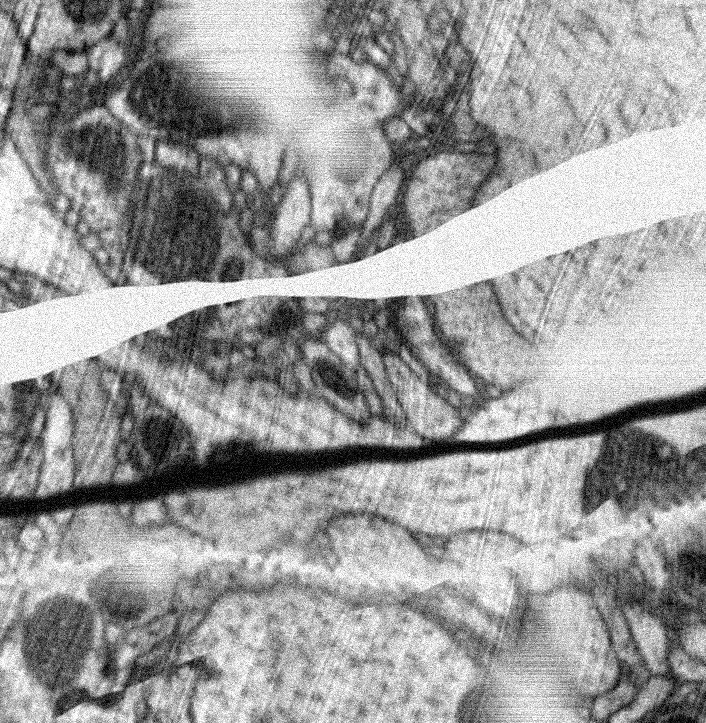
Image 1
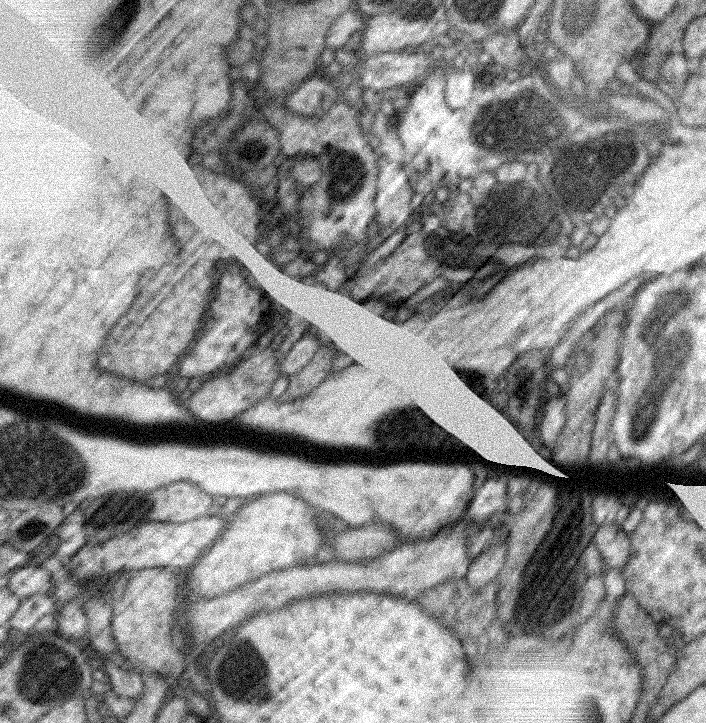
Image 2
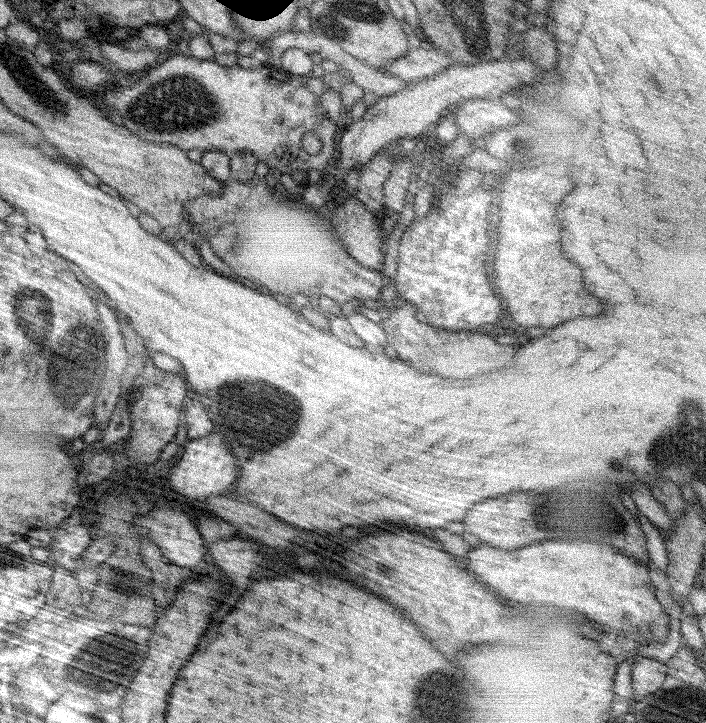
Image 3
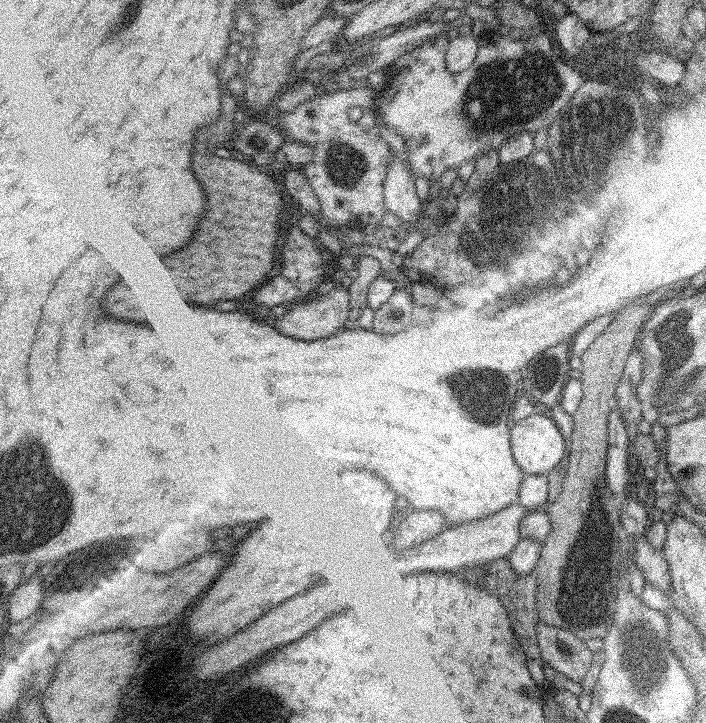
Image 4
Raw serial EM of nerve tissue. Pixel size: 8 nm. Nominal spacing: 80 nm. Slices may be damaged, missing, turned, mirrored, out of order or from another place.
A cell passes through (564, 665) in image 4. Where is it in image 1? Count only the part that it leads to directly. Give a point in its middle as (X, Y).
(142, 639)

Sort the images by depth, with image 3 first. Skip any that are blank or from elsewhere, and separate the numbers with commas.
3, 2, 4, 1

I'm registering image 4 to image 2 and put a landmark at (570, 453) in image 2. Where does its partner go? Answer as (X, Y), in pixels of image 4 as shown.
(588, 413)

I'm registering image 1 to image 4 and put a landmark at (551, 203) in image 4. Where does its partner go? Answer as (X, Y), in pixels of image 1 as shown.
(150, 214)

